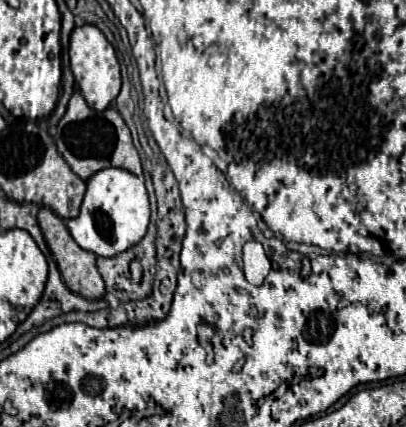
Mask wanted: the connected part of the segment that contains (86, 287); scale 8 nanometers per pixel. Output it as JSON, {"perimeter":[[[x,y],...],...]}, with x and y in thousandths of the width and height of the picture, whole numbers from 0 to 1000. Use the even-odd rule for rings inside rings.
{"perimeter":[[[101,487],[96,492],[96,529],[101,529],[101,543],[106,543],[106,557],[121,576],[121,585],[131,590],[135,609],[140,609],[140,623],[145,623],[145,637],[150,637],[150,651],[155,660],[165,665],[165,674],[204,698],[219,698],[219,703],[244,703],[259,693],[259,665],[254,665],[254,651],[244,646],[239,637],[239,600],[195,581],[185,571],[185,562],[175,557],[175,548],[165,543],[165,525],[155,511],[135,506],[121,487]]]}

